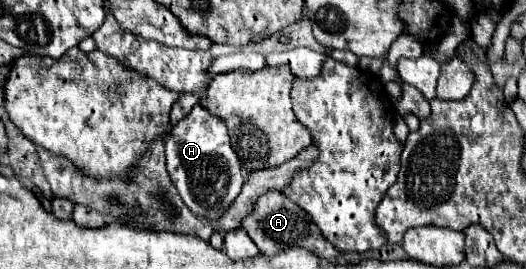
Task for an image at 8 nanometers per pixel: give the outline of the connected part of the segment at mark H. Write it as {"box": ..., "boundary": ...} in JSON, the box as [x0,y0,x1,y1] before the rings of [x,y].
{"box":[166,106,244,222],"boundary":[[[194,106],[190,114],[170,126],[166,140],[166,168],[184,204],[194,214],[204,216],[212,222],[216,222],[216,218],[224,214],[224,210],[234,202],[244,184],[242,162],[232,150],[224,120],[210,114],[202,106]]]}

